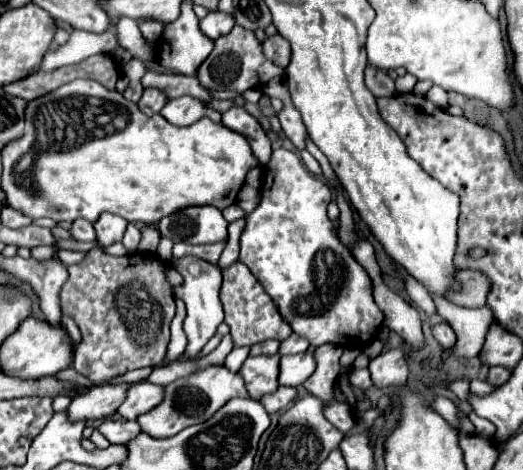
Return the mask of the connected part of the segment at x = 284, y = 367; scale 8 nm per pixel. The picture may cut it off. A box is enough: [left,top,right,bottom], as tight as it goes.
[279,351,315,387]

